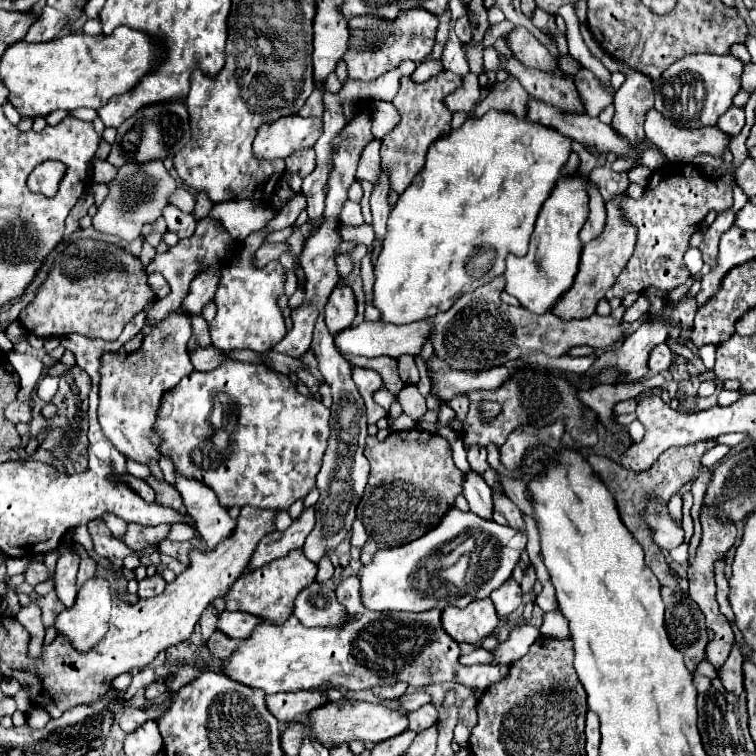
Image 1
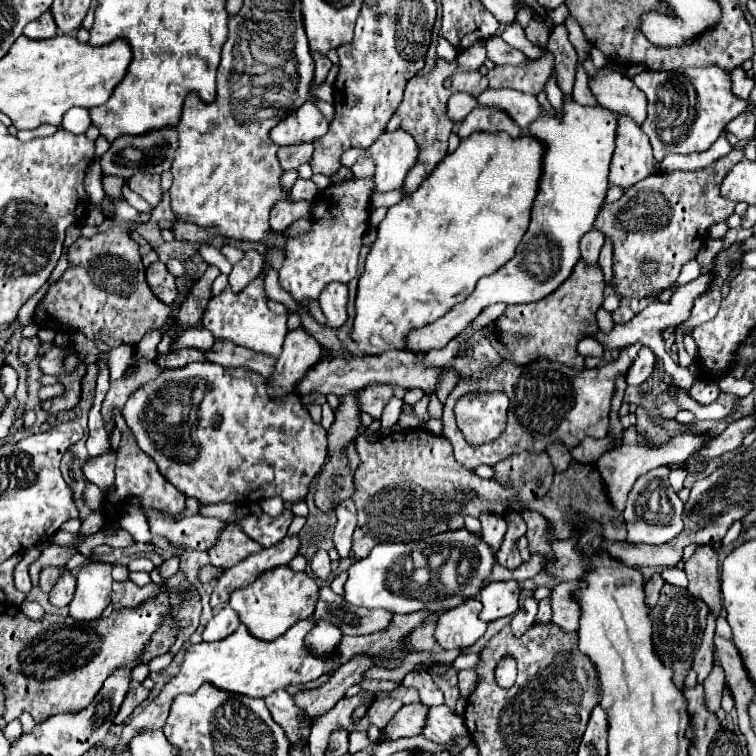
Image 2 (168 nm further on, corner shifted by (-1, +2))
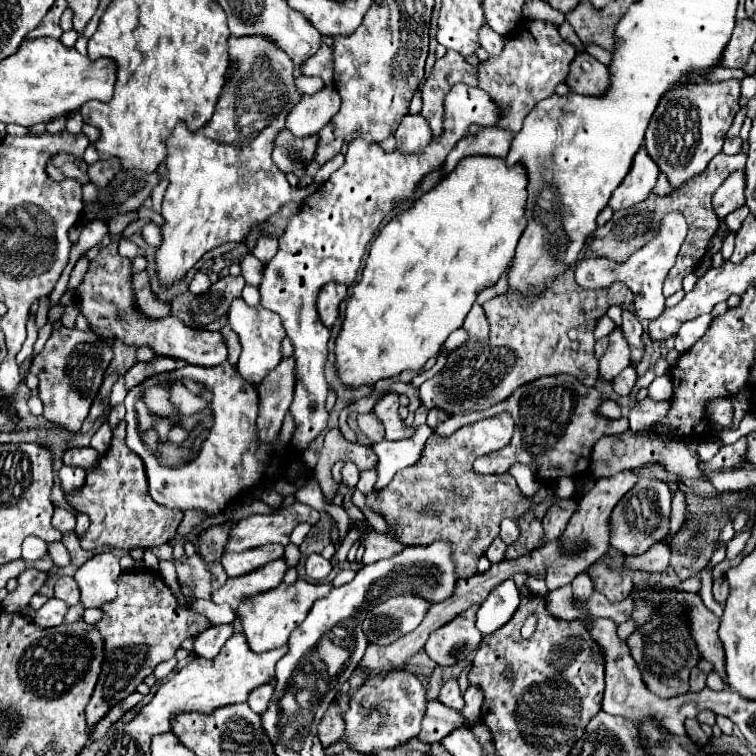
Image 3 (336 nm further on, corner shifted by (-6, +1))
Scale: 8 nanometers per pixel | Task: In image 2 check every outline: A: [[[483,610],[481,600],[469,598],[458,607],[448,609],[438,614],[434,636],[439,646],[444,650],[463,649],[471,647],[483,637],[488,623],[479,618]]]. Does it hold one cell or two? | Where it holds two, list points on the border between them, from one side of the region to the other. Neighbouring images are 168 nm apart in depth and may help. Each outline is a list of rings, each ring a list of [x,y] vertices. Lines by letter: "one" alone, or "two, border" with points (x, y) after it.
A: one

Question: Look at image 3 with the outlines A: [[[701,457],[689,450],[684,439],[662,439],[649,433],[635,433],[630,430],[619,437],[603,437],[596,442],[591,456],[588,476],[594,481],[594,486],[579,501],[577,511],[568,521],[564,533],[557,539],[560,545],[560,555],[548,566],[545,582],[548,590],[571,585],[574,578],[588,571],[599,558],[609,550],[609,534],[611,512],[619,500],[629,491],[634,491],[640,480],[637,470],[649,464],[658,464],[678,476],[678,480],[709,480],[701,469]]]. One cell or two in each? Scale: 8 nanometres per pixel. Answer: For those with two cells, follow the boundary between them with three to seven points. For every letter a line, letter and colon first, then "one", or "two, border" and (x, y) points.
A: two, border (635, 473), (625, 470), (594, 480)

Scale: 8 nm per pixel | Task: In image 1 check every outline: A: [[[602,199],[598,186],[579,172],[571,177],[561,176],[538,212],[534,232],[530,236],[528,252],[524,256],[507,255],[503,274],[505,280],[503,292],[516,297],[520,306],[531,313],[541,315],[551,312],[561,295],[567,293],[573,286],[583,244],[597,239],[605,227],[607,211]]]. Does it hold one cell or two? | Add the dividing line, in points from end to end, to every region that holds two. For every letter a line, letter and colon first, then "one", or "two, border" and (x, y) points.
A: two, border (590, 182), (588, 186), (588, 215), (578, 234), (579, 239), (583, 243)

